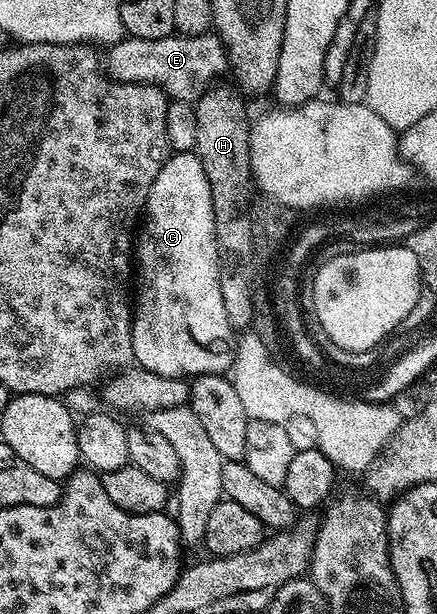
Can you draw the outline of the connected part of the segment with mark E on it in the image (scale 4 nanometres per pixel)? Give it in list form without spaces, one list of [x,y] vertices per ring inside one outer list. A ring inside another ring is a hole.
[[[171,34],[159,40],[145,40],[130,36],[109,45],[104,56],[104,72],[111,80],[129,84],[156,84],[171,97],[182,98],[190,87],[205,89],[209,80],[214,80],[227,63],[222,39],[217,34],[183,36]]]

